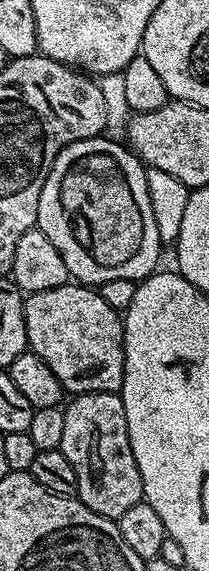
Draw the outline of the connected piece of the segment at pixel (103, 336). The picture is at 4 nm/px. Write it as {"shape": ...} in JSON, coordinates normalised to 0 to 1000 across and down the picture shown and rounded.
{"shape":[[[330,496],[297,503],[258,503],[239,510],[129,515],[115,520],[115,564],[134,588],[134,611],[172,618],[182,629],[201,629],[201,636],[220,636],[220,643],[239,643],[239,650],[258,650],[258,657],[278,657],[278,671],[297,671],[297,678],[330,690],[569,688],[593,669],[593,564],[560,541],[526,538],[526,531],[507,531],[507,524],[488,524],[488,517],[455,504],[378,496]]]}

